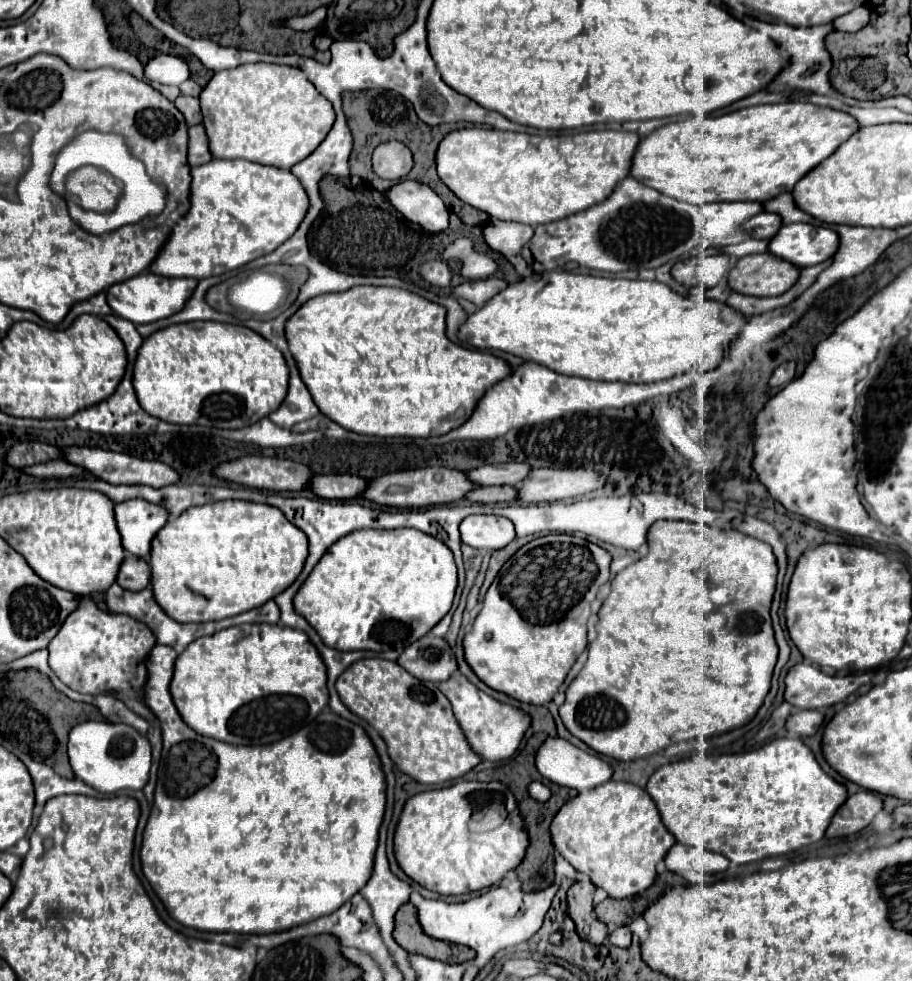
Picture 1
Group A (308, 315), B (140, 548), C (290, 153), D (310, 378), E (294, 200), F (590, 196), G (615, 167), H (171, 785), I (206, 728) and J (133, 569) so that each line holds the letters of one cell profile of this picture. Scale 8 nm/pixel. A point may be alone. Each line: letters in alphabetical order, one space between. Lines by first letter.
A D
B
C
E
F G
H
I
J

